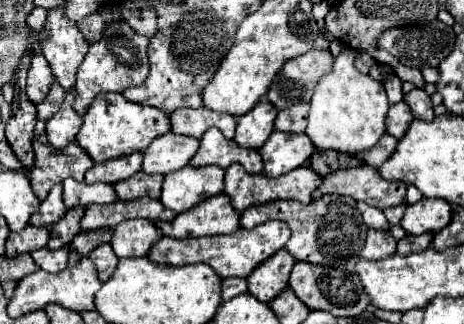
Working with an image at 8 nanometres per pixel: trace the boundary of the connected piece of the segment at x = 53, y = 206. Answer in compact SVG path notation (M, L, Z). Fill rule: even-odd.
M55 185L55 187L49 191L47 199L41 201L39 213L35 213L33 219L29 221L33 227L51 227L53 223L57 223L57 221L65 215L67 207L63 205L61 193L63 193L63 187L61 187L61 185Z

